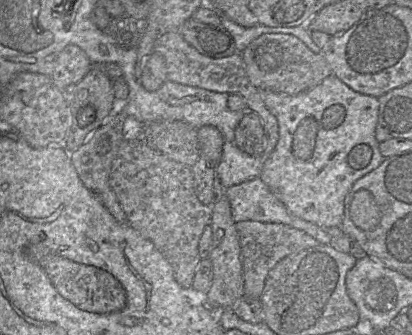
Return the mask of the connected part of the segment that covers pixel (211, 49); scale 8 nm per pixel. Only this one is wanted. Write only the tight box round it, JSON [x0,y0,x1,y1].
[179,18,237,58]

